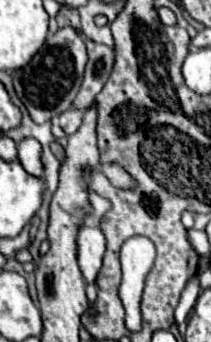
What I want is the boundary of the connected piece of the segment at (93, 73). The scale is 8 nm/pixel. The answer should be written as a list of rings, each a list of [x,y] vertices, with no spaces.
[[[85,38],[85,44],[87,44],[87,52],[89,52],[89,62],[85,68],[83,86],[81,86],[71,108],[85,108],[87,110],[93,104],[95,96],[103,90],[103,86],[111,74],[111,68],[115,62],[115,52],[103,44],[89,40],[89,38]]]

